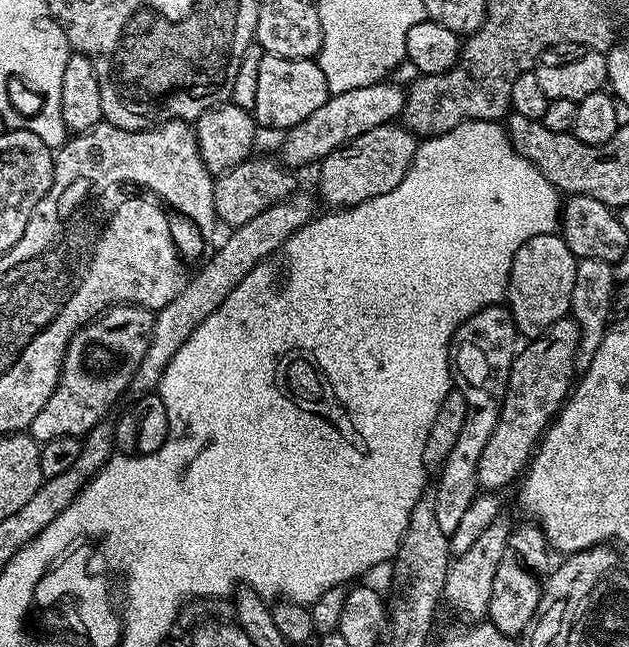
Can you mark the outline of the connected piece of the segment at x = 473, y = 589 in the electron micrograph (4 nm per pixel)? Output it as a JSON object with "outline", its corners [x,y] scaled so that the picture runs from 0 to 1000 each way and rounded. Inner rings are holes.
{"outline":[[[790,801],[766,825],[760,825],[760,832],[754,832],[754,838],[741,852],[730,855],[714,870],[703,927],[728,951],[739,952],[739,960],[763,961],[774,954],[779,912],[785,912],[785,887],[792,887],[792,869],[798,869],[804,856],[808,830],[816,821],[817,810],[801,801]]]}

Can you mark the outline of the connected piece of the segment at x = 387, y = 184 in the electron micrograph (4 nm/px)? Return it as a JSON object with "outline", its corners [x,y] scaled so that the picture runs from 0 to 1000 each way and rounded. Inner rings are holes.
{"outline":[[[630,189],[595,195],[595,201],[569,207],[569,213],[550,218],[542,229],[534,229],[523,241],[507,249],[507,308],[514,314],[517,309],[523,323],[539,325],[561,321],[588,306],[601,306],[601,300],[626,294],[626,287],[639,281],[658,244],[663,221],[663,212]]]}

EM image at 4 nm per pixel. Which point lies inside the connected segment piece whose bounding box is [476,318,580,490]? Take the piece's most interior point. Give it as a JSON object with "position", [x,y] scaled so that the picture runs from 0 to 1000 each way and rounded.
{"position":[862,581]}

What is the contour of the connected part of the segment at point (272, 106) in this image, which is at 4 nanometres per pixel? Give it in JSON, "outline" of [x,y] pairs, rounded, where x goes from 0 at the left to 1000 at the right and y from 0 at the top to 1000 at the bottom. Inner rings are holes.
{"outline":[[[421,83],[417,96],[410,96],[410,141],[397,172],[415,199],[456,201],[474,195],[474,189],[486,189],[486,182],[493,182],[506,164],[521,156],[523,147],[518,117],[501,91],[448,90]]]}

